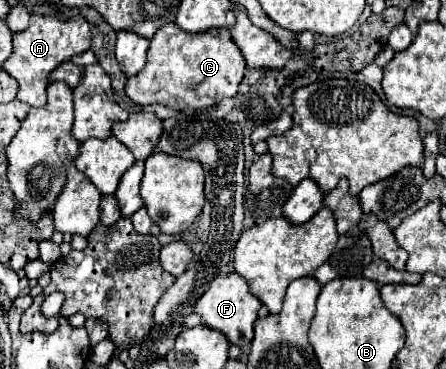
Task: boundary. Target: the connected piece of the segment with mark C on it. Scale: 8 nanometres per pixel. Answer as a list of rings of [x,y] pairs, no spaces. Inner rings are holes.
[[[176,23],[156,31],[150,41],[148,61],[140,73],[128,77],[126,95],[136,105],[164,105],[174,111],[210,109],[224,97],[234,97],[244,77],[246,65],[240,49],[232,45],[228,29],[208,29],[204,33],[186,33]],[[174,51],[174,53],[172,53]],[[172,53],[172,55],[170,55]]]

